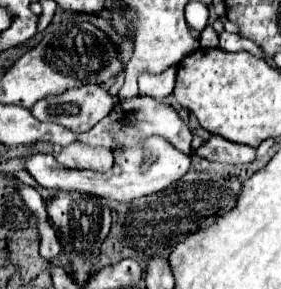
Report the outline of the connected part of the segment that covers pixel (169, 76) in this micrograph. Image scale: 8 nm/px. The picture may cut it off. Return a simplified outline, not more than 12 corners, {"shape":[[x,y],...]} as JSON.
{"shape":[[175,69],[145,75],[139,93],[163,99],[173,91]]}

